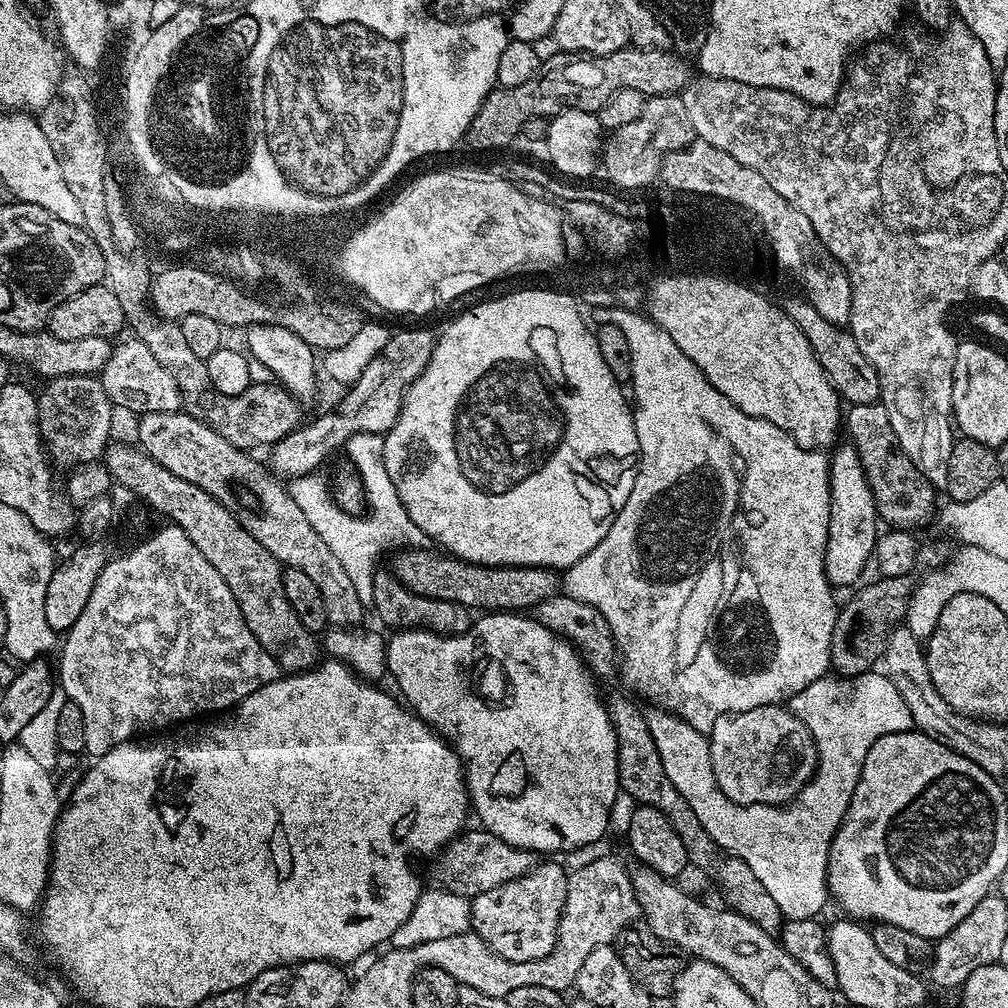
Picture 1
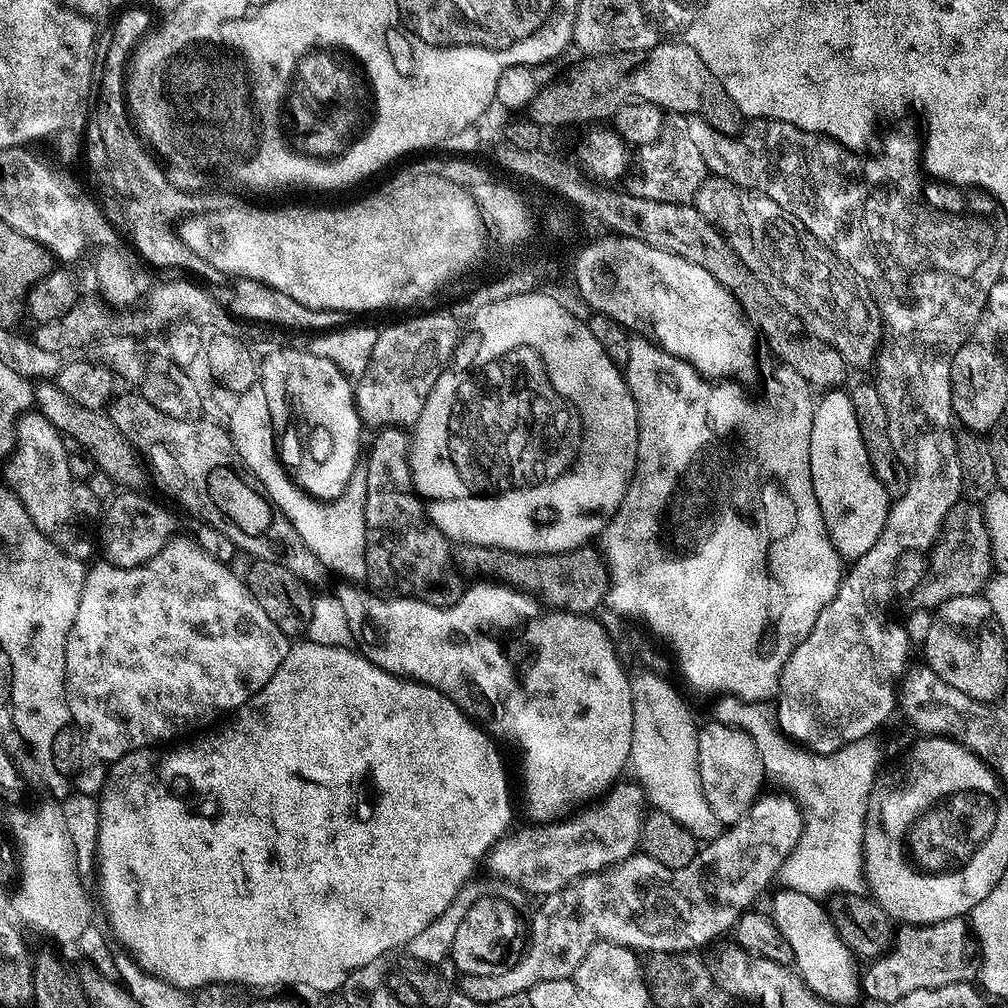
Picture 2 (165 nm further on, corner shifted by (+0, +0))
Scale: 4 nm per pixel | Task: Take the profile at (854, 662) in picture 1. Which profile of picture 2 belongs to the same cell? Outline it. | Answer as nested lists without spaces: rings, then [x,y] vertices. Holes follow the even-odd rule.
[[[976,502],[958,503],[946,516],[940,539],[931,549],[930,574],[912,593],[910,603],[916,610],[935,610],[941,604],[950,602],[950,598],[981,595],[993,575],[992,543],[984,521],[984,509]]]

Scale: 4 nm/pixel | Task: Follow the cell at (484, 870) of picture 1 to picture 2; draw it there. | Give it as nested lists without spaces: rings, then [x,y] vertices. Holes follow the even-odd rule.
[[[624,783],[613,784],[597,803],[601,803],[597,808],[588,808],[577,816],[574,814],[543,826],[528,826],[532,828],[505,836],[488,852],[486,869],[489,874],[524,892],[533,892],[539,898],[552,898],[582,876],[615,868],[623,860],[629,860],[640,847],[646,797],[639,783]]]

